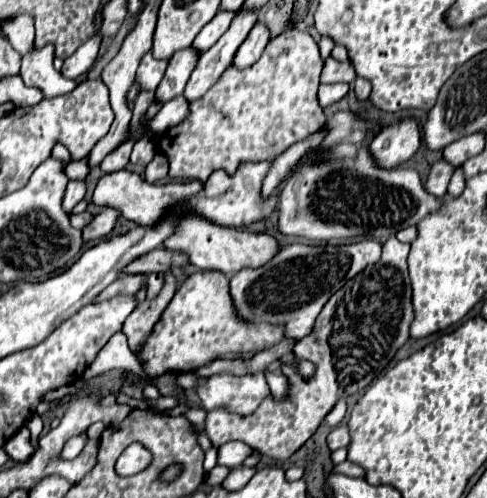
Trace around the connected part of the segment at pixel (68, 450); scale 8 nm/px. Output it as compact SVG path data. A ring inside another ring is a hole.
M83 433L83 435L79 435L79 437L69 439L69 441L65 443L63 451L61 451L61 459L75 459L75 457L83 451L85 441L87 441L87 435L85 435L85 433Z

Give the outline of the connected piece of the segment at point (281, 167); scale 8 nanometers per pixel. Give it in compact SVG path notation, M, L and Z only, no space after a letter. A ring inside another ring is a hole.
M313 133L313 135L305 137L303 141L293 143L287 151L283 151L283 153L273 161L273 167L269 169L269 175L265 175L265 179L263 179L263 185L261 185L263 195L265 195L265 197L273 195L273 191L279 189L281 183L289 177L289 173L293 171L293 167L303 159L303 153L309 151L309 147L317 147L317 143L321 143L321 135Z

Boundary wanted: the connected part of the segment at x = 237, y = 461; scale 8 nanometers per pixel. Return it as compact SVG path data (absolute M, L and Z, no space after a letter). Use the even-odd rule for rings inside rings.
M230 441L219 447L218 460L219 465L225 465L229 469L239 467L245 459L252 454L253 450L241 441Z

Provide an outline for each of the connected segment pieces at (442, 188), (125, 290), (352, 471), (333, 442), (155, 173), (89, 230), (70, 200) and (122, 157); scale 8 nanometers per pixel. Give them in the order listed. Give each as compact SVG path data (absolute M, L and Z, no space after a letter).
M437 161L437 163L433 163L433 167L431 167L431 171L429 171L429 177L427 177L427 181L425 181L425 191L431 193L433 197L445 195L453 171L455 171L455 169L453 169L447 161Z
M123 275L119 279L115 279L105 291L101 291L101 295L97 299L93 299L93 303L111 299L115 295L135 295L141 289L141 283L145 281L145 275Z
M348 460L342 462L339 465L335 465L332 469L332 473L342 473L351 477L361 477L365 475L365 471L360 466L349 462Z
M335 427L329 437L327 437L327 445L331 451L347 447L349 445L349 429L347 427Z
M155 155L153 161L147 165L145 179L149 183L157 183L157 181L161 181L161 179L167 177L167 169L169 169L169 163L167 163L165 155Z
M103 209L99 215L95 215L95 219L83 229L83 239L85 241L93 241L93 239L103 239L103 237L107 237L111 231L113 231L113 227L115 227L115 223L117 223L117 219L119 219L119 211L117 209Z
M69 181L65 199L63 199L63 209L71 213L71 209L85 197L85 181Z
M123 143L119 149L115 149L111 155L107 155L101 163L103 173L113 173L113 171L121 171L129 165L129 155L131 155L133 143Z

